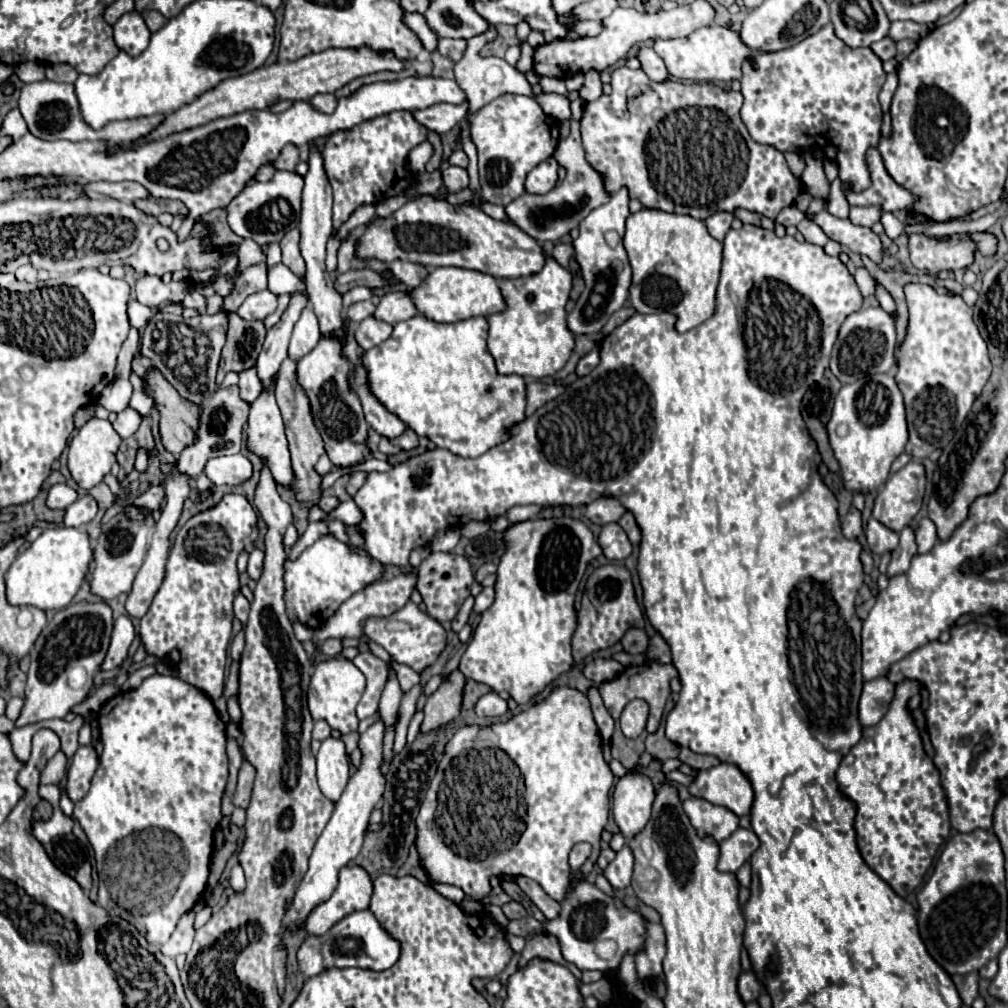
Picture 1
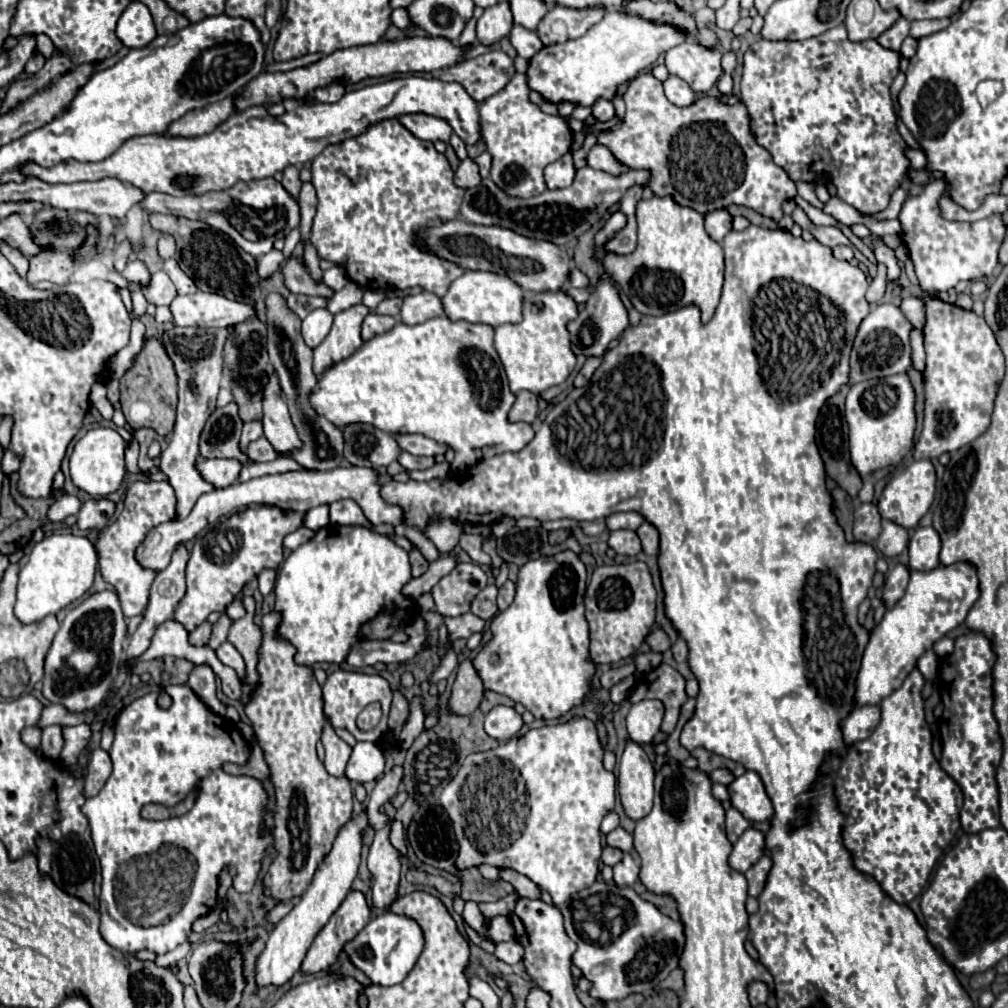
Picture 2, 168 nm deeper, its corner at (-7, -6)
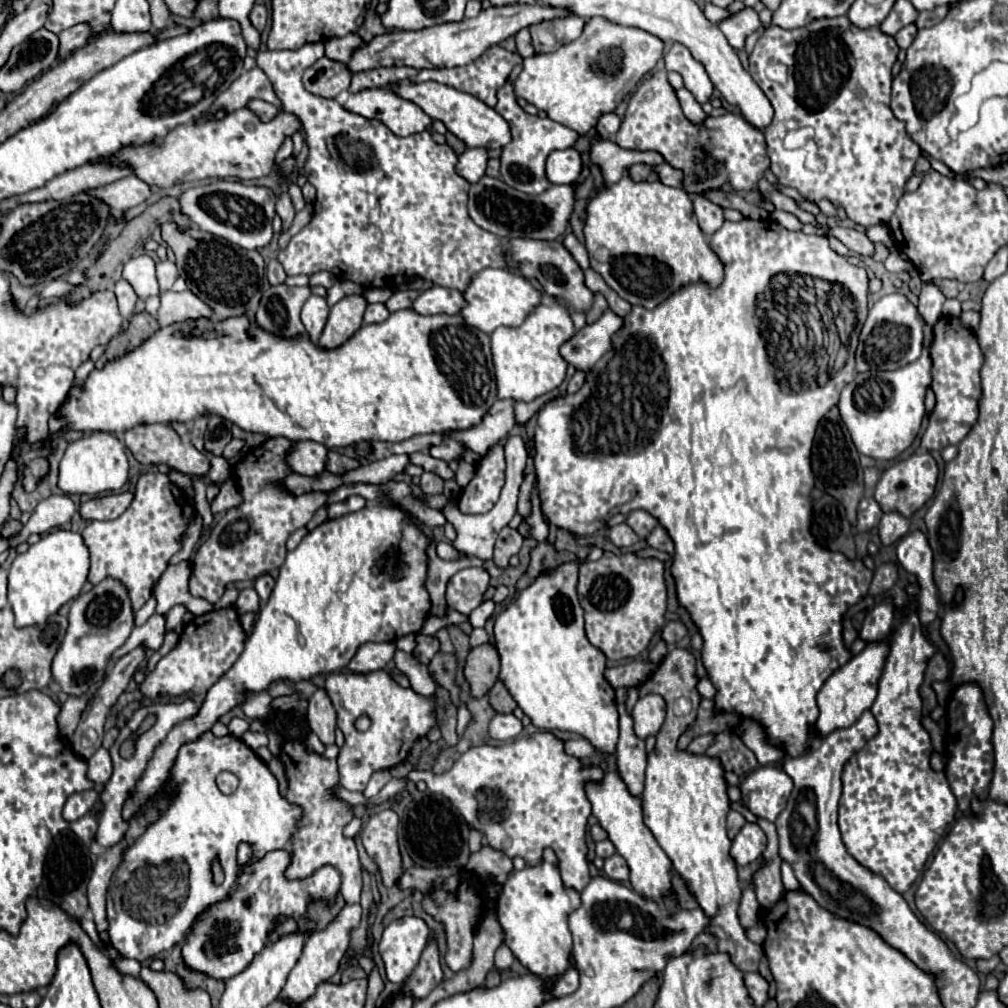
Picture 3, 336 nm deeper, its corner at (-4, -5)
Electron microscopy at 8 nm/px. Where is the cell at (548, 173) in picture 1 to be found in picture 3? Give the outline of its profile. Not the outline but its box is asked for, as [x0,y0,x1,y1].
[547,147,583,185]

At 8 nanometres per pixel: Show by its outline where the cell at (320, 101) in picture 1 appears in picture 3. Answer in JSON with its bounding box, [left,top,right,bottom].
[303,57,351,99]

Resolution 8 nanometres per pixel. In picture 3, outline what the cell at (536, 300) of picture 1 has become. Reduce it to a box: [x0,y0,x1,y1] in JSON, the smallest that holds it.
[491,303,575,401]

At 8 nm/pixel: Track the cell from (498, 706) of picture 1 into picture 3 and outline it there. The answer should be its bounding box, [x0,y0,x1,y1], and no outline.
[489,713,523,741]

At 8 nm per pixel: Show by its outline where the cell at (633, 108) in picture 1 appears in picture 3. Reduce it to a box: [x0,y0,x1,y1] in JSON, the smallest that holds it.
[615,71,769,195]

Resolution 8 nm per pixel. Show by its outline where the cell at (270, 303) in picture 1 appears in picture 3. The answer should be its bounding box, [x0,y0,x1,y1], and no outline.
[157,291,213,325]

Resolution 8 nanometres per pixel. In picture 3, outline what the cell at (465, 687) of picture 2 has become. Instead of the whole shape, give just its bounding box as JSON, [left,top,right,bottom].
[465,643,499,697]

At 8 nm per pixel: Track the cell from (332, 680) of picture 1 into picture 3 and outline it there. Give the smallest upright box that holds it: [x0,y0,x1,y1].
[325,669,439,791]

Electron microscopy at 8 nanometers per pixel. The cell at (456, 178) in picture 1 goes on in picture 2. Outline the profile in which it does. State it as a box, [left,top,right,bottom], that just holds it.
[454,158,480,190]

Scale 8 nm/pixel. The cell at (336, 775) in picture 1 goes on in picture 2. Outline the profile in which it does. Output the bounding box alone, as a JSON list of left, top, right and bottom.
[322,724,352,778]

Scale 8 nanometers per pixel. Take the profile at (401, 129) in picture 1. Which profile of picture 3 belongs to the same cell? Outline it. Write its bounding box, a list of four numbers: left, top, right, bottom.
[257,43,509,291]

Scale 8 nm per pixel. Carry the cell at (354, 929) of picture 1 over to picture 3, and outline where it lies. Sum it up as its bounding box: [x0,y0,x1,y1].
[377,917,429,983]

